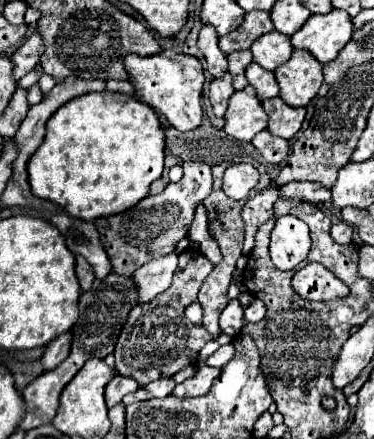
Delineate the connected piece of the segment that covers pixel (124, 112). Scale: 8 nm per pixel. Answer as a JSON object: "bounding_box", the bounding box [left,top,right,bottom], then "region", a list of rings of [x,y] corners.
{"bounding_box":[27,90,165,220],"region":[[[109,90],[85,94],[63,104],[47,120],[43,144],[27,162],[29,186],[35,196],[51,200],[73,218],[97,220],[105,216],[115,216],[139,204],[139,200],[147,196],[149,184],[161,178],[165,158],[163,150],[165,134],[155,110],[149,104],[137,100],[135,96],[115,94]]]}

